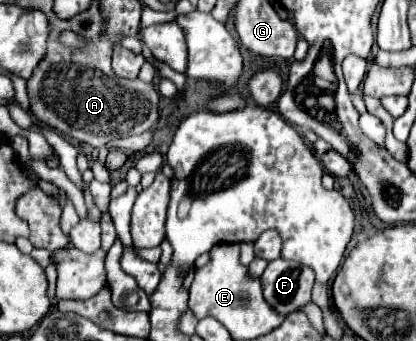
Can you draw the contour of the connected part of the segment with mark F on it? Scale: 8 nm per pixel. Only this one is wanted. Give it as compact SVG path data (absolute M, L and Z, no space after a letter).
M281 257L268 263L260 277L264 299L278 311L298 311L298 307L310 301L314 285L314 271L300 263L284 261Z

